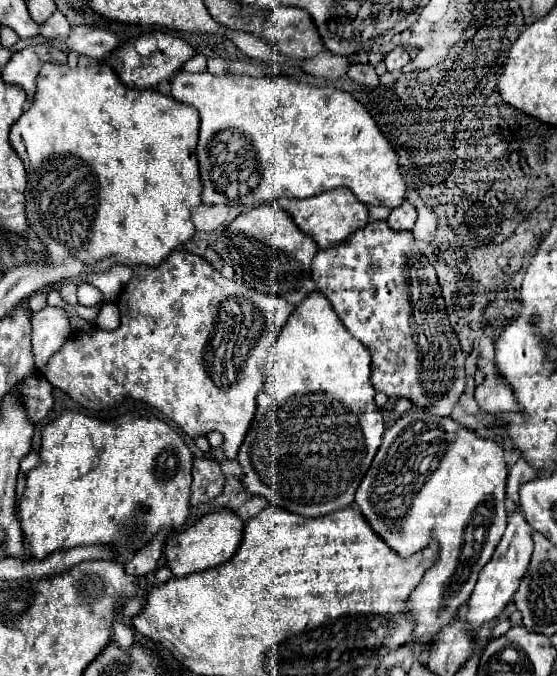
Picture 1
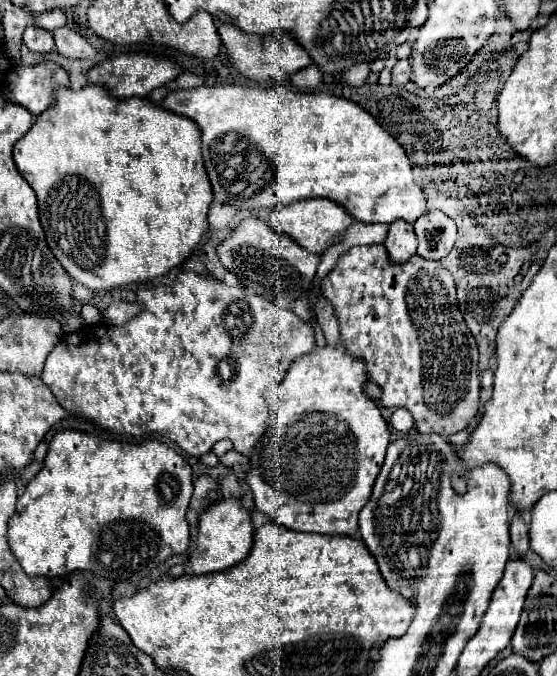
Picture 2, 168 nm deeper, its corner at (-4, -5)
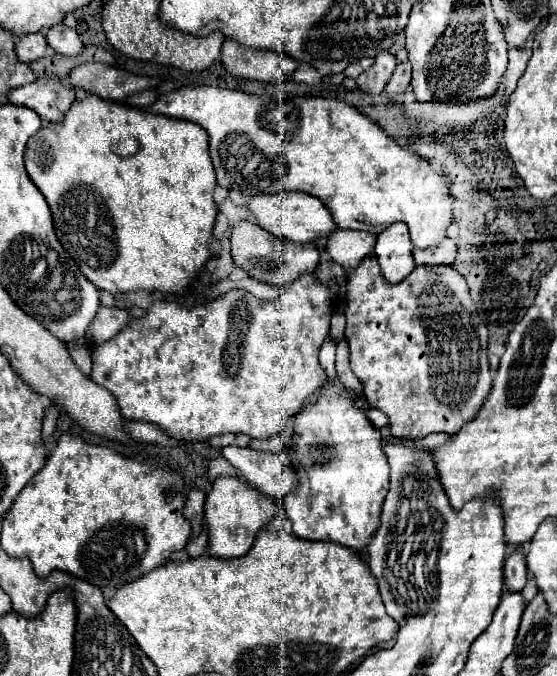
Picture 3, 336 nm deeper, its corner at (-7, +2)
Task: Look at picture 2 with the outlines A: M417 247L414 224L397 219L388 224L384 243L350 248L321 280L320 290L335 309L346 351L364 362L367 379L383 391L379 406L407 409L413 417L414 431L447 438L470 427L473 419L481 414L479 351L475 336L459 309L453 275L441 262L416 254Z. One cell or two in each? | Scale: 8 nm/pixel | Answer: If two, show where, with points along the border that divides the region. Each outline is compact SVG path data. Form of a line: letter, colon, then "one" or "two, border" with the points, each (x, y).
A: two, border (382, 243), (387, 256), (394, 263), (403, 263), (413, 254), (416, 254)

